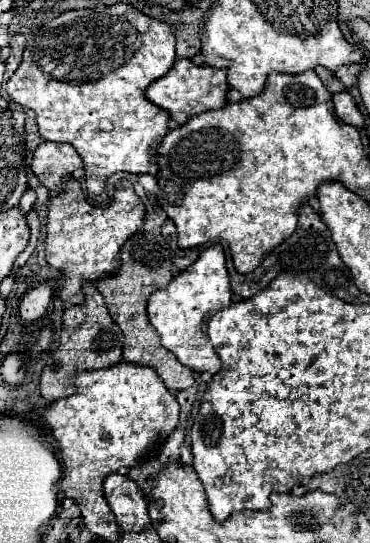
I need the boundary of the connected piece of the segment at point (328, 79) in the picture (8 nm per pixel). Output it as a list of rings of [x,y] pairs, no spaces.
[[[317,67],[315,69],[317,71],[317,75],[321,77],[321,81],[323,81],[323,85],[331,91],[331,93],[339,93],[339,91],[345,91],[345,85],[331,73],[331,71],[327,71],[325,67]]]

